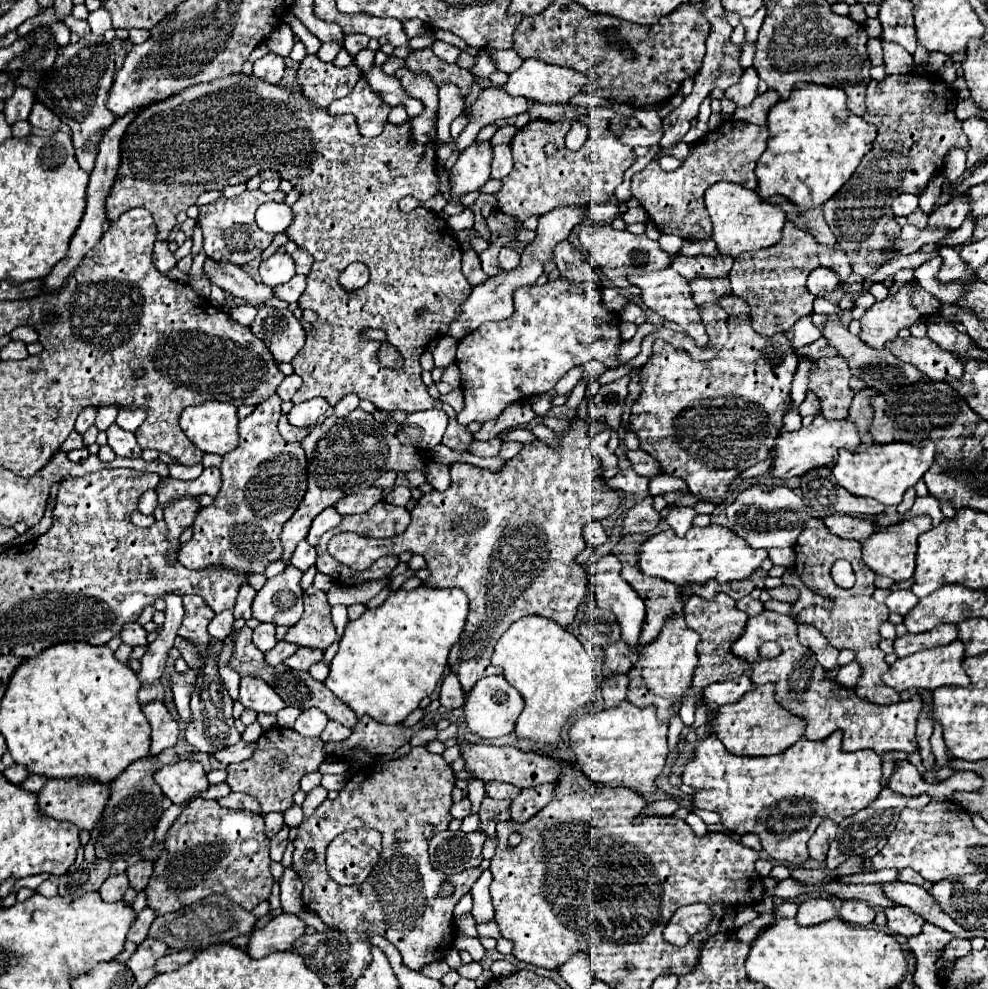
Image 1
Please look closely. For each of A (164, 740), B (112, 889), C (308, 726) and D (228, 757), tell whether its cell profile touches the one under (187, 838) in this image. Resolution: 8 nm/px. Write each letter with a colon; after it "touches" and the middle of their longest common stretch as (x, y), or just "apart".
A: apart
B: apart
C: apart
D: apart

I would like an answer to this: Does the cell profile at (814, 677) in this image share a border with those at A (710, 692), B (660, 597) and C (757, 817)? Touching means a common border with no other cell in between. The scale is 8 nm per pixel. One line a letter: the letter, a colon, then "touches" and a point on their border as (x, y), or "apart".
A: touches (751, 679)
B: apart
C: touches (842, 741)

